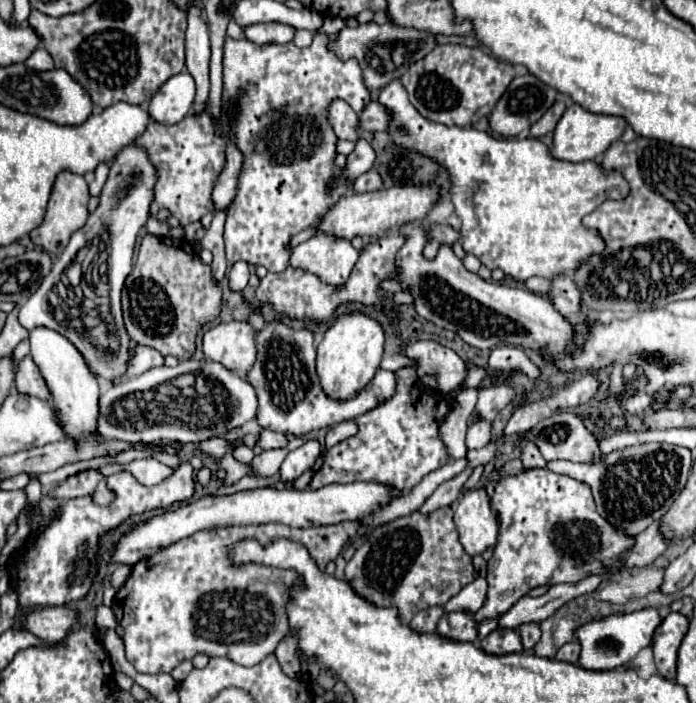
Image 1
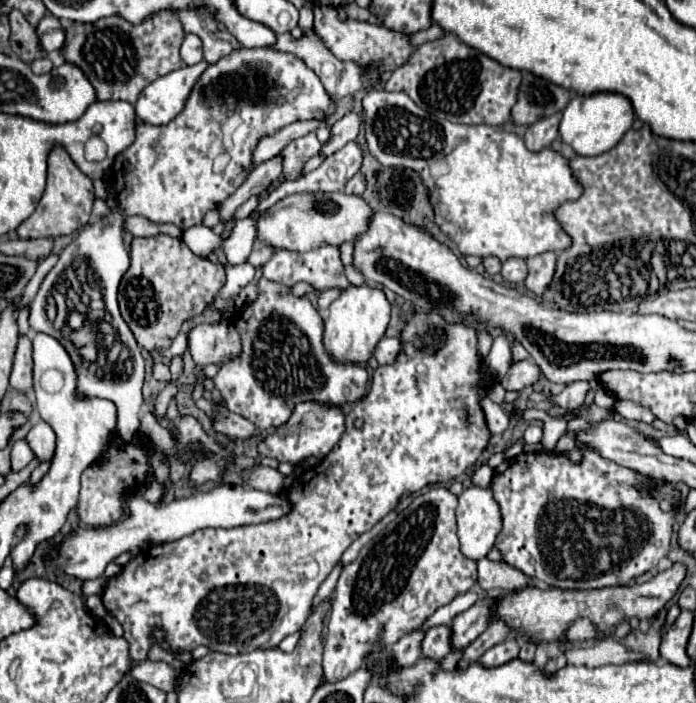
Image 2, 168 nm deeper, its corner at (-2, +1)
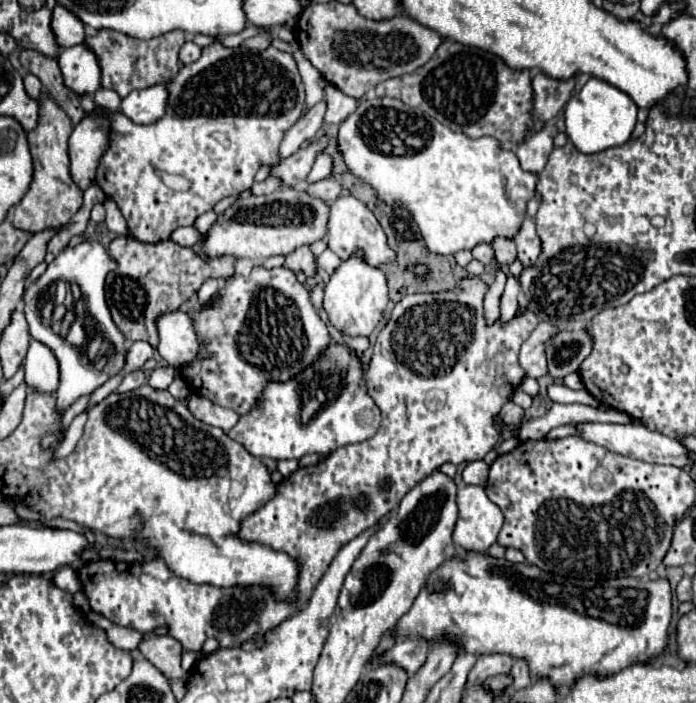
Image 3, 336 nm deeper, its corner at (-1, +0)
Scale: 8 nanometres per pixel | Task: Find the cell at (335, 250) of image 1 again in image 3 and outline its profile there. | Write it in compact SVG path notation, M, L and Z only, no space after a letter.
M297 247L297 251L287 255L285 267L295 273L305 271L305 275L313 275L315 273L315 257L309 247Z

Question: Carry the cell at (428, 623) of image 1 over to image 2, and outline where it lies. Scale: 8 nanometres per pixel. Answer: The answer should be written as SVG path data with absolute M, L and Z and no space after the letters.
M412 630L410 634L402 636L394 646L392 646L392 654L398 666L412 666L420 656L422 656L422 638L424 638L424 630Z

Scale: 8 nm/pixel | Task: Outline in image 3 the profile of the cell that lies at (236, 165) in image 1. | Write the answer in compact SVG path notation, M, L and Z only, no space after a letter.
M327 83L323 89L323 101L327 103L325 123L335 123L335 125L339 125L359 105L359 99L353 99L343 91L337 91L337 87L333 87L331 83Z

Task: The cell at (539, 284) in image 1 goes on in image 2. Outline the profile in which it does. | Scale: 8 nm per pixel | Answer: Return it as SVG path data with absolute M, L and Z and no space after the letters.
M510 258L502 264L502 278L514 286L524 286L526 280L526 262L522 258Z

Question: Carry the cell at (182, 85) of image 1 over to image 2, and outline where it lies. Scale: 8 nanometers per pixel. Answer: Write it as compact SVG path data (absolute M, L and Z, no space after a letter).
M202 60L194 66L184 66L174 70L158 80L154 80L146 90L142 90L136 102L136 116L146 124L166 124L172 122L186 106L186 98L190 98L190 90L194 82L208 68L208 62Z

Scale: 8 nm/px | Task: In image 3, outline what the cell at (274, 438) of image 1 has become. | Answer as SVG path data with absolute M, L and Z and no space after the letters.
M191 395L189 401L187 401L187 405L189 405L189 411L199 421L203 421L207 425L213 425L213 427L221 427L223 431L229 431L237 423L237 419L239 419L239 415L233 409L215 405L209 399L199 397L199 395Z

